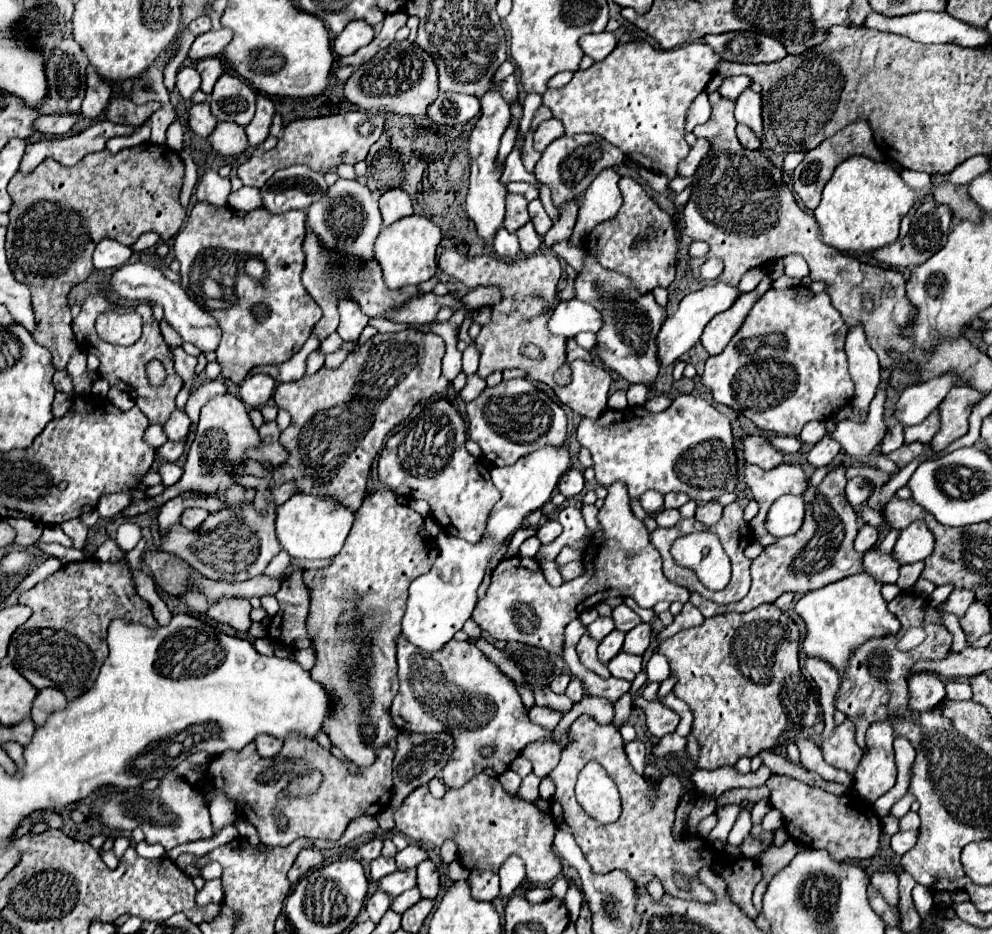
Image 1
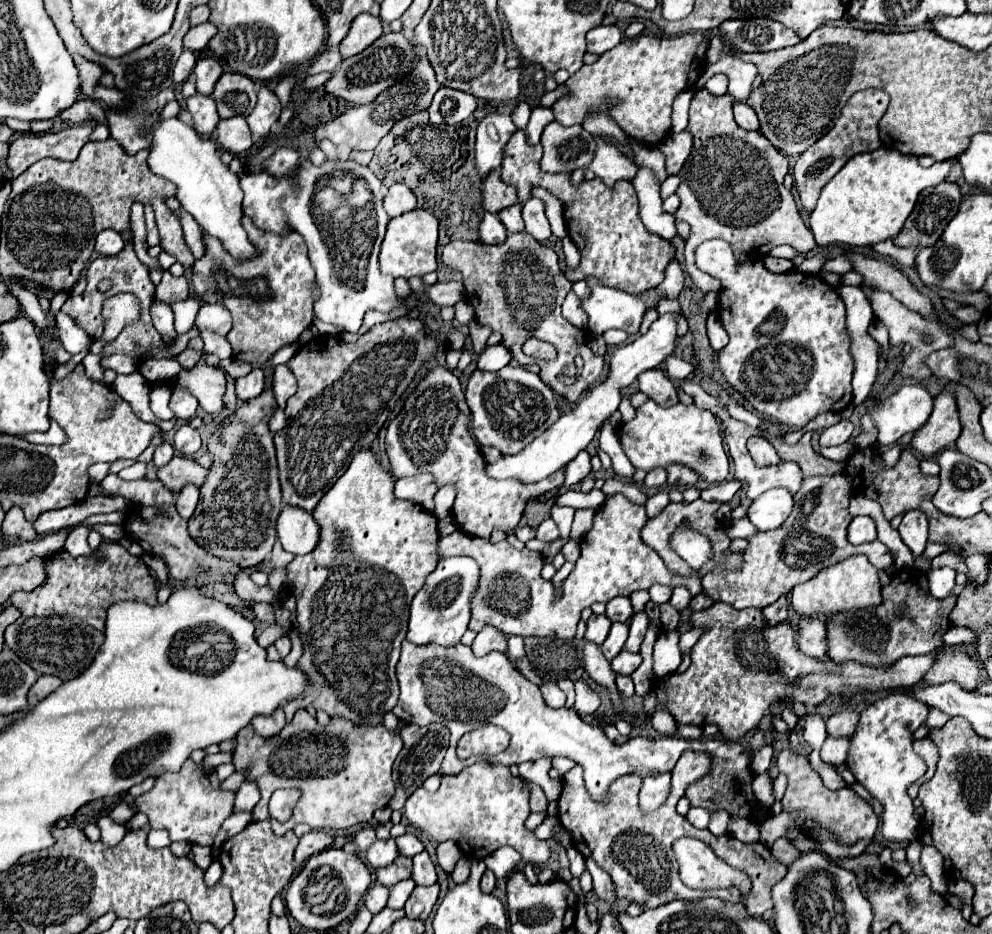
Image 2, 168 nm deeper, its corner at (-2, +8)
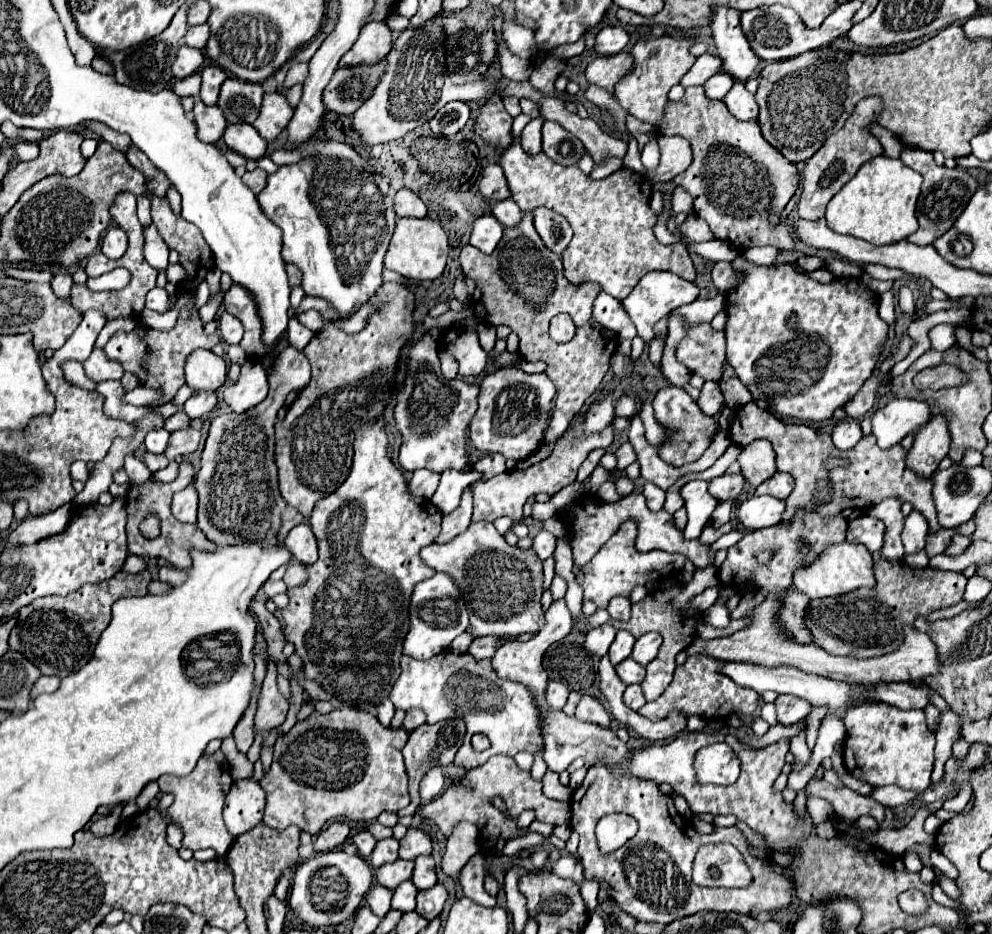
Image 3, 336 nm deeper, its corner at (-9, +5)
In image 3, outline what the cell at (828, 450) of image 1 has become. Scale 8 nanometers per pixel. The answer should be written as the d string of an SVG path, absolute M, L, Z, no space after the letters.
M845 417L843 421L839 421L839 423L833 427L833 433L831 433L831 435L833 435L835 447L843 445L841 451L849 449L849 445L855 447L855 443L863 437L861 427L859 427L859 421L853 419L853 417Z

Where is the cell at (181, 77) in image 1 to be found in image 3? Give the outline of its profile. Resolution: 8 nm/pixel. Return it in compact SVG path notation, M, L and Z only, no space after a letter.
M181 45L177 49L177 59L173 63L173 75L175 79L183 79L191 73L195 73L203 63L203 55L199 49L191 49L187 45Z

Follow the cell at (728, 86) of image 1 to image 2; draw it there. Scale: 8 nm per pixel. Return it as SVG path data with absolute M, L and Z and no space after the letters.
M716 74L716 76L712 76L712 78L706 82L706 88L708 88L714 96L722 96L722 94L726 94L728 78L726 78L724 74Z

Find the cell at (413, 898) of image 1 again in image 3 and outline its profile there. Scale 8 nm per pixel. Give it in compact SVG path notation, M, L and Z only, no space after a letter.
M403 881L395 891L393 891L393 901L391 901L391 909L399 909L399 911L415 911L415 895L417 895L417 887L411 881Z

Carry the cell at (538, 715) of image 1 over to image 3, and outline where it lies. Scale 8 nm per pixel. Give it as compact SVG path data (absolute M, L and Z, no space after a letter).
M549 681L545 697L553 709L563 709L563 705L567 703L567 695L569 695L569 689L563 681Z

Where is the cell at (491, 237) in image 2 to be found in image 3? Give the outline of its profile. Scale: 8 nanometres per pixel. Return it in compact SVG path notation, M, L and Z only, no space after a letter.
M481 215L477 217L477 221L473 221L469 245L477 247L483 253L493 253L501 235L503 235L503 225L493 215Z

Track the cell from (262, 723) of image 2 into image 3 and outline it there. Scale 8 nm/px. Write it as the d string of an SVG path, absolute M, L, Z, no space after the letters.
M273 661L267 663L267 675L259 693L257 701L257 713L255 713L255 731L269 733L277 725L285 721L285 715L289 711L287 699L277 689L277 667Z

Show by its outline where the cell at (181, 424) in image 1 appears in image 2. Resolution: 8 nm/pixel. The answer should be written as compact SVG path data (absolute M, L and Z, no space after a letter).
M176 386L176 388L172 390L170 408L172 408L172 412L176 414L178 420L190 420L190 418L194 418L194 414L196 414L198 400L190 394L188 388Z

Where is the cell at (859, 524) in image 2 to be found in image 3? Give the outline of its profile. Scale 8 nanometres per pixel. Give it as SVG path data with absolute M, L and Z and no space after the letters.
M861 515L853 521L849 521L847 539L851 543L863 543L871 553L875 553L875 551L881 551L881 547L883 547L883 533L885 533L885 527L879 519Z

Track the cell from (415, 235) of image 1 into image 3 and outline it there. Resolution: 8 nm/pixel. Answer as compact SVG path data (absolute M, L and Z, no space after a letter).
M403 217L403 219L397 219L397 227L391 237L387 255L385 255L385 269L391 269L403 277L433 281L443 273L447 255L449 255L447 235L437 221L433 221L429 217L425 217L425 219Z

